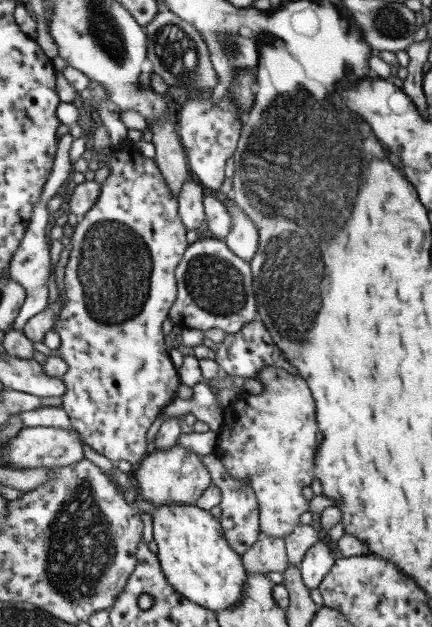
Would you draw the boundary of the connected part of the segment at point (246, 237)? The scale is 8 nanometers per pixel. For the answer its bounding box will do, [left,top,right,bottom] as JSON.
[222,195,260,261]

